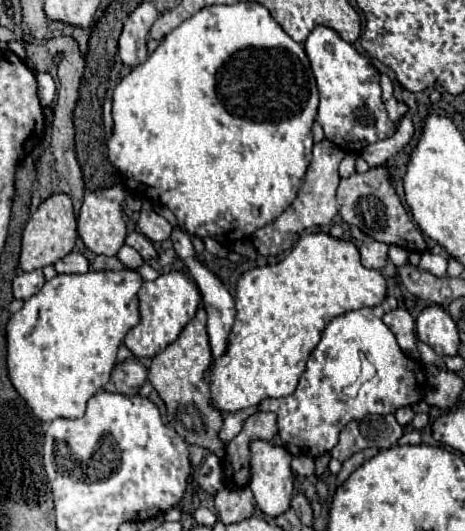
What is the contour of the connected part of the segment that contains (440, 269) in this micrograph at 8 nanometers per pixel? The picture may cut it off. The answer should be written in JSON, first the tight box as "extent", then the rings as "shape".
{"extent":[419,251,447,277],"shape":[[[425,251],[419,259],[419,265],[421,269],[433,273],[435,277],[445,277],[447,275],[447,259],[443,255],[433,255],[429,251]]]}

